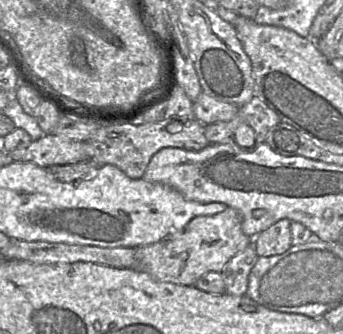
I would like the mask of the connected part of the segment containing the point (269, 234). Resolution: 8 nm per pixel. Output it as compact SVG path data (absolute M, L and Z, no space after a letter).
M281 219L252 240L259 257L282 254L292 246L290 223L289 219Z

